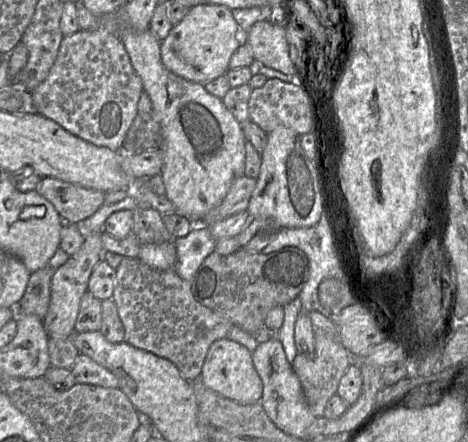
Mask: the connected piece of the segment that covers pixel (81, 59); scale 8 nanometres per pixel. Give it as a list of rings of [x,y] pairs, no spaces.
[[[96,27],[64,36],[47,78],[29,92],[37,113],[87,142],[120,151],[143,91],[119,36]]]

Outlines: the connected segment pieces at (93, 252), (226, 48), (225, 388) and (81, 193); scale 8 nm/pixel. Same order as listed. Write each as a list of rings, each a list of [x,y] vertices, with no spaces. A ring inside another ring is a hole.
[[[86,233],[80,249],[60,266],[52,277],[50,302],[43,325],[49,337],[71,338],[75,333],[75,322],[83,295],[88,291],[88,282],[96,264],[103,260],[101,233]]]
[[[199,4],[191,7],[187,15],[161,41],[161,60],[175,75],[204,85],[227,73],[230,58],[241,43],[242,34],[231,9],[218,4]]]
[[[229,338],[219,339],[211,344],[202,366],[200,379],[216,393],[242,405],[259,402],[262,397],[263,383],[253,365],[252,353]]]
[[[43,177],[35,191],[54,206],[65,223],[83,221],[104,205],[104,192],[52,177]]]

